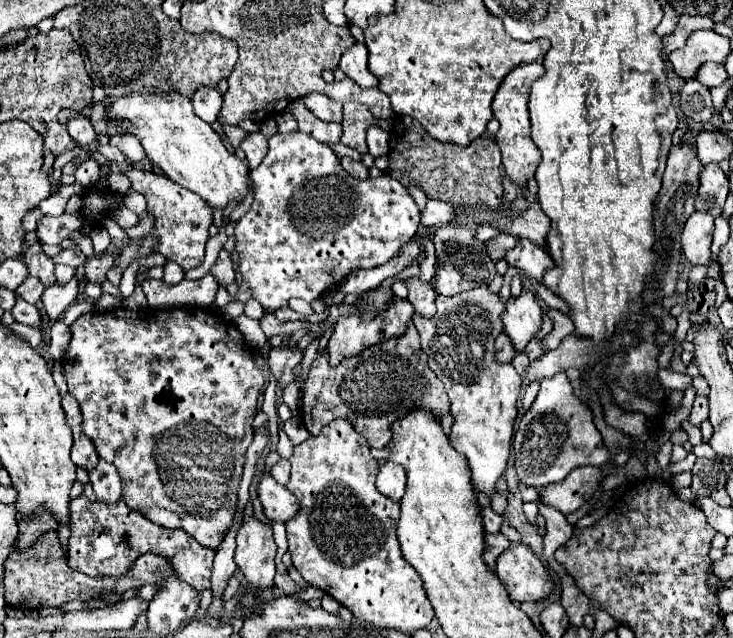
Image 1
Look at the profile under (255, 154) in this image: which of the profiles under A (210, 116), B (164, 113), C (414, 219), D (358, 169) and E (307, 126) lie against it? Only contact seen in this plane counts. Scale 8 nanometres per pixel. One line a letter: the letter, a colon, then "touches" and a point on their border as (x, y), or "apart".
A: apart
B: touches (247, 163)
C: touches (264, 157)
D: apart
E: apart

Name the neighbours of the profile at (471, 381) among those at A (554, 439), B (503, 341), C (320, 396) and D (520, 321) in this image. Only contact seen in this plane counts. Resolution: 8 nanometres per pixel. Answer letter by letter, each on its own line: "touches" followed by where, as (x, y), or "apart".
A: touches (512, 437)
B: touches (494, 351)
C: touches (430, 367)
D: touches (500, 318)

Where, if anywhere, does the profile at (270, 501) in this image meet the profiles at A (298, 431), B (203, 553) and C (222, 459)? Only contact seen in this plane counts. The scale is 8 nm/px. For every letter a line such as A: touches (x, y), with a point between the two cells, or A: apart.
A: apart
B: apart
C: apart

